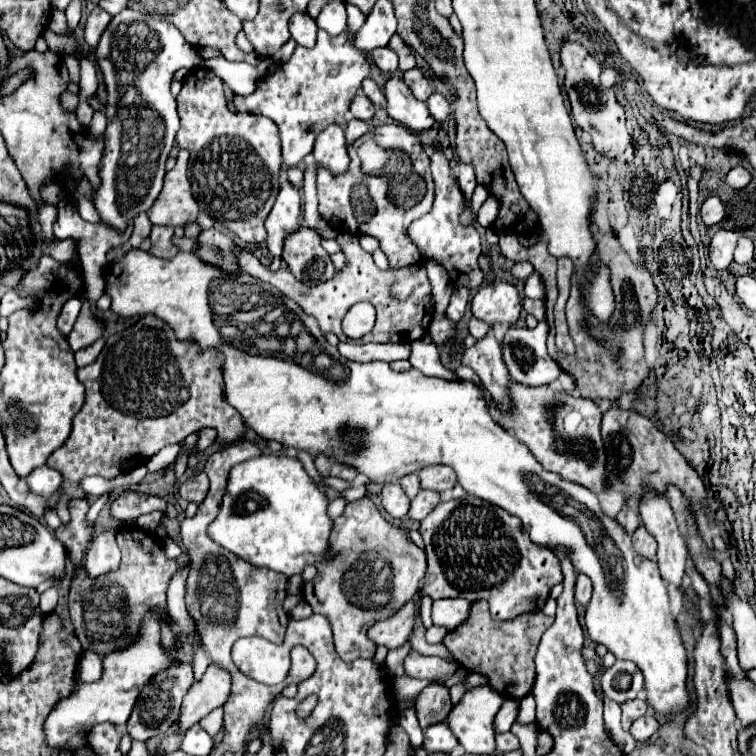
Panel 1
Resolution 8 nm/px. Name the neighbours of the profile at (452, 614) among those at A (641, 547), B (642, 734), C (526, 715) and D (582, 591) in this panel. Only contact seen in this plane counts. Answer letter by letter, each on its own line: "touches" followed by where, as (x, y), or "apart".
A: apart
B: apart
C: apart
D: apart

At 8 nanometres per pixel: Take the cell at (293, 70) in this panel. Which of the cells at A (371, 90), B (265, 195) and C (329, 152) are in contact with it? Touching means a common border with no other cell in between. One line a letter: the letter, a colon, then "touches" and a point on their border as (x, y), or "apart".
A: touches (362, 81)
B: touches (273, 122)
C: touches (323, 130)

